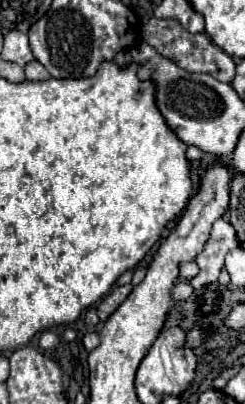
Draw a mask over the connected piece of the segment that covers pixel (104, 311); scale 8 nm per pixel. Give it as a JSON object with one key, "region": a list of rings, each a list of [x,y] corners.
{"region":[[[127,284],[127,286],[119,286],[119,288],[113,288],[113,292],[111,294],[107,294],[101,302],[99,302],[99,306],[97,306],[97,314],[99,314],[99,318],[101,318],[101,322],[105,322],[117,308],[119,308],[119,304],[127,298],[127,294],[133,290],[133,286],[131,284]]]}

